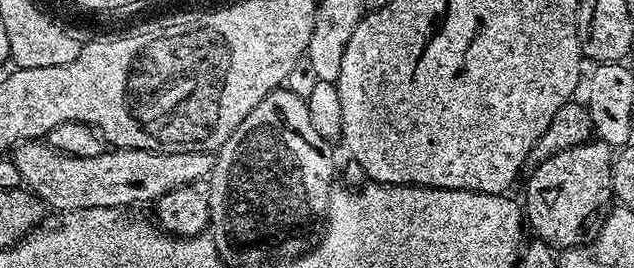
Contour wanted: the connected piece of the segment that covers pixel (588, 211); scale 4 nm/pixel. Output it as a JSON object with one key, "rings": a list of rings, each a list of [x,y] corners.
{"rings":[[[590,140],[536,163],[529,179],[528,174],[524,179],[523,214],[527,219],[528,229],[533,229],[540,241],[558,251],[592,242],[598,223],[589,222],[589,218],[595,217],[597,213],[600,215],[613,198],[614,157],[614,147],[600,140]]]}

